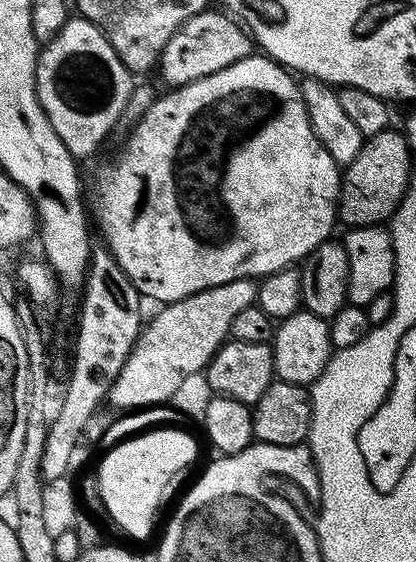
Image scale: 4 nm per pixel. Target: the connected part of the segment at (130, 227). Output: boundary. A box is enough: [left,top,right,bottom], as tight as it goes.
[94,55,341,303]

